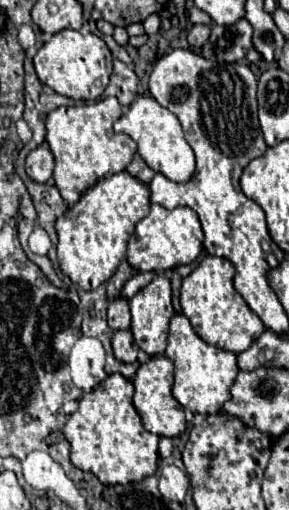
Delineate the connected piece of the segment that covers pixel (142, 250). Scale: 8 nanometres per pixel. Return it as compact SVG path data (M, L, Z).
M152 204L148 216L144 216L136 224L136 232L128 242L126 260L138 272L170 270L170 268L190 264L192 260L196 260L198 254L202 252L202 240L204 240L202 226L194 210L182 208L182 206L168 210L160 204Z

